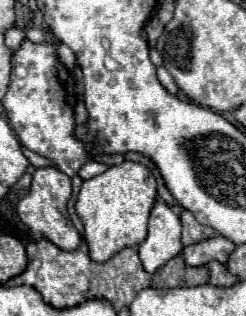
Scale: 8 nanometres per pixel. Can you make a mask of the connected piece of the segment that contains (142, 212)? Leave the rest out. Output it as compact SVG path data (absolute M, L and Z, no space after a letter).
M125 160L119 166L109 166L103 174L85 180L77 196L75 210L85 226L85 242L89 244L95 262L109 260L125 246L139 246L147 236L149 212L157 198L157 182L153 172L139 164Z

